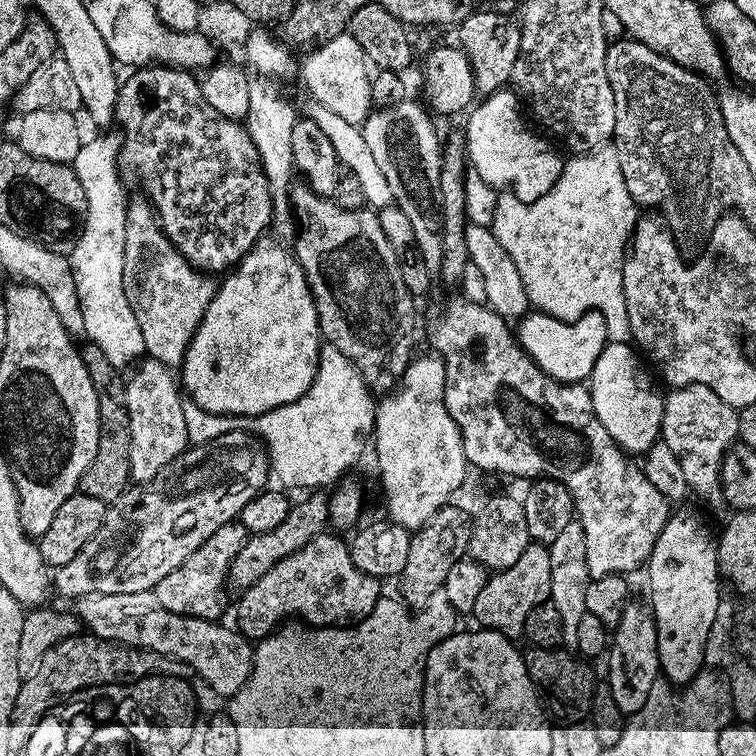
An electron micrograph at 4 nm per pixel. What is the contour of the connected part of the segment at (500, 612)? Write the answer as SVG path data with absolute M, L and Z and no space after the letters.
M544 542L529 543L528 548L522 552L522 558L514 562L501 572L492 572L488 577L486 586L478 594L478 602L474 602L471 615L481 629L500 632L509 638L524 636L526 618L534 606L545 603L552 595L552 567L550 566L549 545Z

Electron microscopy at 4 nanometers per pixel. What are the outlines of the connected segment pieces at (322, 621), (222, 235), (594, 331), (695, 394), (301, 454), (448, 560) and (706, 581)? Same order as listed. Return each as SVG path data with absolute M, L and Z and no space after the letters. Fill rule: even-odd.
M321 534L312 543L302 546L294 554L287 556L282 562L278 562L262 578L255 580L249 588L243 589L240 601L236 604L237 620L235 627L241 636L252 642L259 642L265 636L273 635L285 623L287 616L297 612L300 616L308 616L311 612L317 612L315 623L320 626L348 626L353 622L359 622L369 616L374 606L382 599L380 592L381 581L374 576L367 576L358 566L354 566L351 547L340 540L335 540L329 534Z
M191 71L180 76L180 84L184 84L188 92L196 92L196 96L188 96L188 100L192 100L192 112L184 112L180 120L148 120L146 109L137 113L128 108L128 112L115 115L115 123L125 136L119 159L125 169L128 167L140 179L143 195L156 209L156 219L169 242L194 267L208 274L223 273L239 264L256 241L267 233L264 231L269 231L272 223L271 190L258 150L245 125L214 110Z
M532 310L519 321L518 339L532 360L554 380L565 382L584 382L598 362L598 354L610 342L610 333L603 316L589 310L574 321L559 320L546 312Z
M688 384L684 388L673 387L665 395L662 442L674 450L682 462L682 474L686 474L689 489L702 499L712 500L721 495L721 468L739 434L739 411L722 402L714 390L701 384Z
M331 346L325 347L320 354L320 364L316 368L316 377L310 386L310 390L306 390L306 394L302 398L298 398L294 402L290 402L286 406L278 406L268 413L272 415L272 444L276 444L276 456L284 456L284 460L280 460L280 464L276 464L275 468L271 469L271 475L274 480L277 480L285 489L288 488L304 488L303 490L324 490L327 489L327 484L335 485L341 479L340 475L359 458L364 452L364 447L369 447L370 441L373 439L376 430L376 405L377 401L374 399L374 393L369 388L367 381L364 380L363 374L349 362L346 354L342 354L336 348Z
M452 507L440 508L438 514L434 514L434 518L430 518L430 522L423 524L413 535L410 555L398 577L400 588L404 591L402 598L410 606L427 605L443 589L446 574L450 574L450 570L469 551L473 521L470 516L468 520L462 509Z
M675 509L662 534L653 541L651 558L646 564L660 665L663 675L676 686L688 684L699 675L710 627L722 605L718 544L719 537L696 509Z

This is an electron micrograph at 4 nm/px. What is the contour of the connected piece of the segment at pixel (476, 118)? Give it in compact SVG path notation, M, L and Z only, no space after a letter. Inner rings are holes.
M515 91L493 92L492 95L483 97L467 113L468 125L464 128L462 138L466 143L467 163L476 168L489 186L497 190L507 190L521 200L529 201L536 199L555 184L566 160L556 153L555 146L551 144L553 141L535 127L532 129L524 121L523 115L525 113Z

